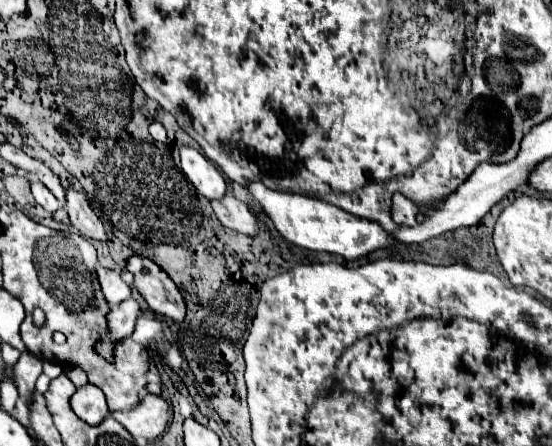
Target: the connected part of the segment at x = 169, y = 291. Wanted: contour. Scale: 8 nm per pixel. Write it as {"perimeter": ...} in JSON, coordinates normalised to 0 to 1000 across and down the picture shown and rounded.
{"perimeter":[[[237,576],[230,603],[245,617],[245,643],[263,666],[274,697],[306,711],[321,724],[335,720],[339,684],[313,626],[274,581]]]}

